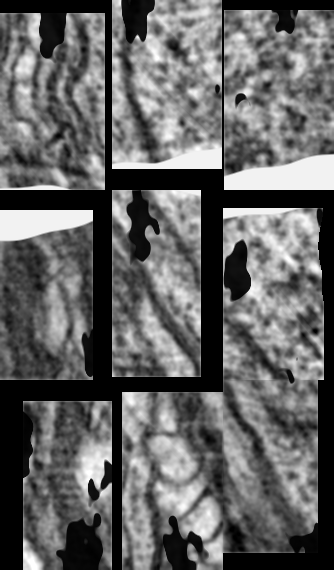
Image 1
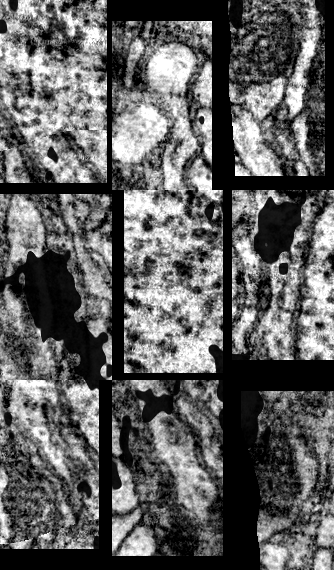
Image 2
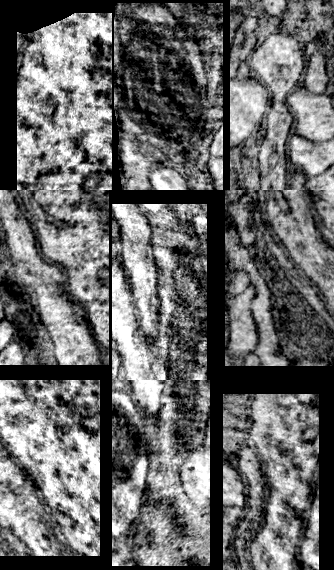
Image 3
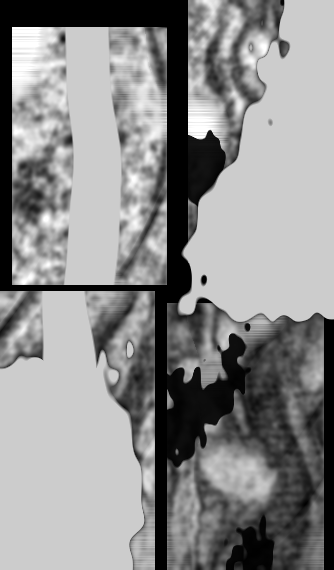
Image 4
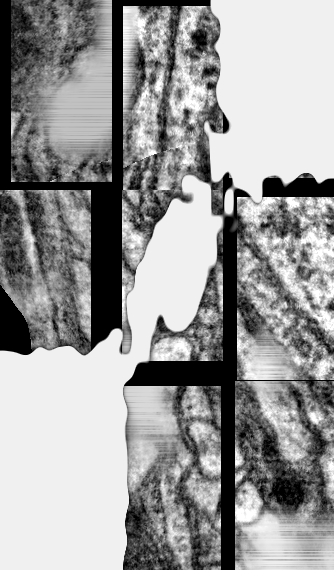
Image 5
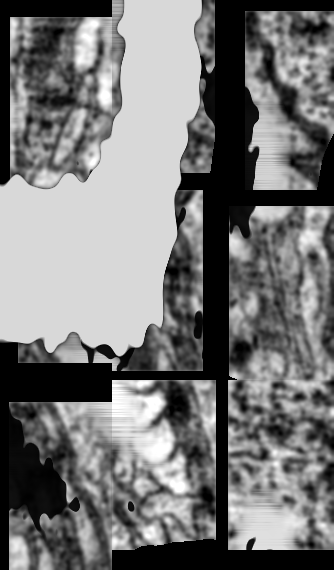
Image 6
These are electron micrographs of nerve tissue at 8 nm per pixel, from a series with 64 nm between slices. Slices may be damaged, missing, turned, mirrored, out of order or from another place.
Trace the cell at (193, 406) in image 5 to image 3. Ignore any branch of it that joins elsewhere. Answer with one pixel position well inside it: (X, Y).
(316, 80)

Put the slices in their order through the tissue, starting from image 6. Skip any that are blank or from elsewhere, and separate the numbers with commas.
6, 3, 1, 4, 2, 5

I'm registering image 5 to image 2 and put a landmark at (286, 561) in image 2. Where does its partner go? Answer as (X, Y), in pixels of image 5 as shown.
(20, 124)

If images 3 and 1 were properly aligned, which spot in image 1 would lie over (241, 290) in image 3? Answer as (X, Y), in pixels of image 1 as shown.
(56, 270)

